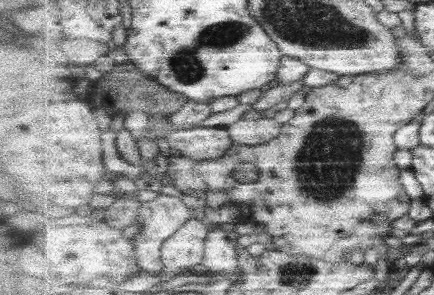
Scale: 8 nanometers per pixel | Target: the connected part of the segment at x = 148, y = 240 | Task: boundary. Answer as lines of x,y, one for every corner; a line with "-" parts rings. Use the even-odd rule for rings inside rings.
160,194
154,200
143,202
140,210
140,218
137,224
140,226
140,232
135,236
136,258
142,270
148,270
152,274
163,274
165,264
162,260
162,247
166,240
174,236
184,223
188,223
194,216
192,209
188,208
186,202
179,196
169,196

